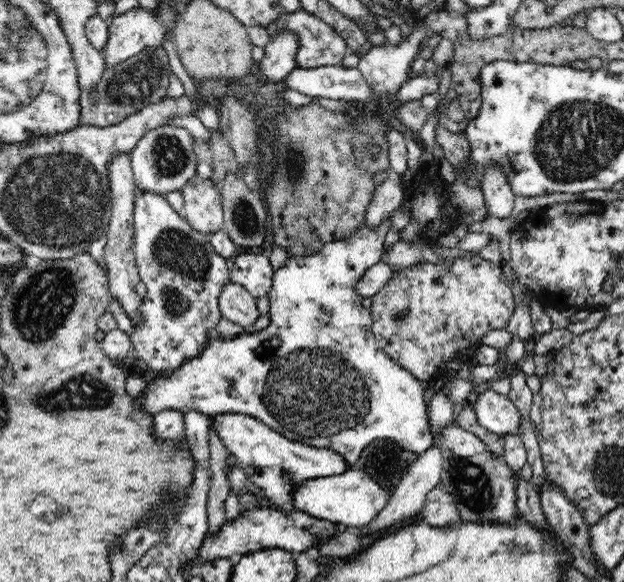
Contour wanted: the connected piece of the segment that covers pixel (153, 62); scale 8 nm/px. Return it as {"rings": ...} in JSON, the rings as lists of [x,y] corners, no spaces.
{"rings":[[[165,48],[146,49],[139,55],[124,60],[112,67],[106,67],[100,81],[92,91],[82,90],[78,100],[80,124],[99,128],[113,126],[125,118],[143,110],[146,106],[161,100],[169,86],[168,55]]]}

